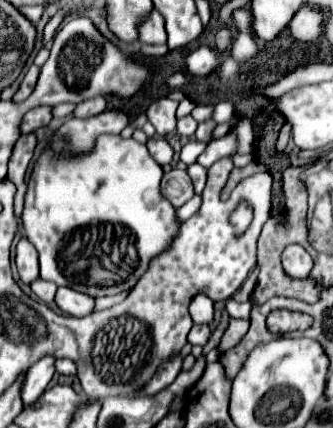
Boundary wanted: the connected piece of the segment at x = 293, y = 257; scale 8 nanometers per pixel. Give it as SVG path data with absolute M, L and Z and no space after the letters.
M287 245L281 255L281 265L291 279L307 279L311 273L311 255L301 245Z

